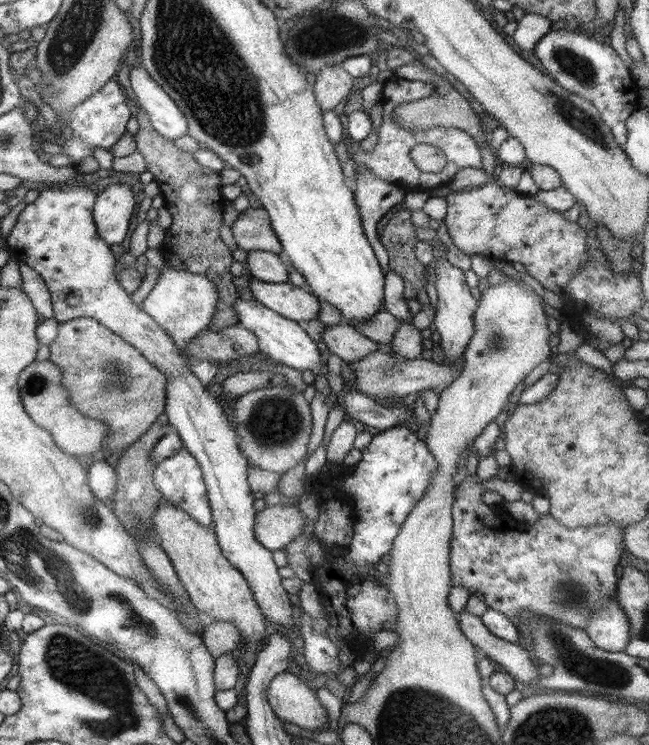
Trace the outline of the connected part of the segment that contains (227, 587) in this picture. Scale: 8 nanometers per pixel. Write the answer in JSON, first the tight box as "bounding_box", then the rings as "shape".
{"bounding_box":[153,502,267,668],"shape":[[[161,502],[153,514],[153,530],[194,608],[205,612],[214,621],[228,621],[238,627],[243,642],[248,643],[244,660],[248,668],[252,668],[256,662],[254,651],[264,635],[267,620],[258,608],[246,578],[222,555],[215,529],[198,524],[180,508]]]}

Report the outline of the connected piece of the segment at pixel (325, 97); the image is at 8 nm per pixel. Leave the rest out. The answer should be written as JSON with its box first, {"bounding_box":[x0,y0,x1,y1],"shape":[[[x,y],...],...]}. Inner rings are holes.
{"bounding_box":[313,64,354,112],"shape":[[[342,64],[323,66],[316,75],[313,90],[323,112],[334,109],[354,91],[354,77]]]}

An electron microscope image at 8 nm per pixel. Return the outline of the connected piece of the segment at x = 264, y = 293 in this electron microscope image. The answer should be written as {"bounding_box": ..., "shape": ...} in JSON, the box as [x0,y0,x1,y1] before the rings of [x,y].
{"bounding_box":[249,277,318,325],"shape":[[[252,277],[249,279],[249,290],[266,308],[299,324],[305,325],[317,317],[318,298],[291,282],[267,283]]]}

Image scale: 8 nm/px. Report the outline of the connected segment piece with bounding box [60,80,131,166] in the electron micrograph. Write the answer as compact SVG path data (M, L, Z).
M110 80L102 91L79 104L72 112L71 119L68 122L73 131L70 139L62 138L60 143L64 146L64 156L70 156L75 162L74 166L82 160L92 157L92 148L104 148L110 150L113 144L116 144L121 136L127 132L126 123L130 120L130 109L126 100L126 94L123 88Z

